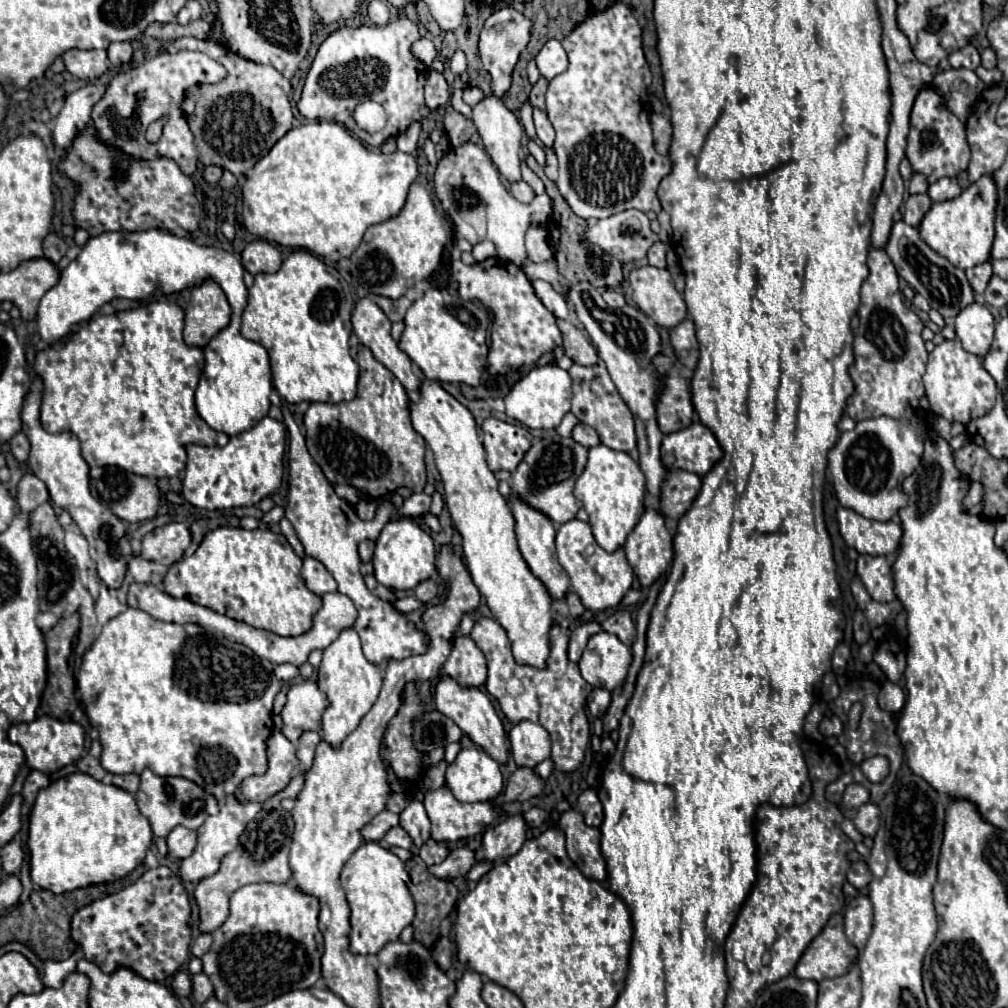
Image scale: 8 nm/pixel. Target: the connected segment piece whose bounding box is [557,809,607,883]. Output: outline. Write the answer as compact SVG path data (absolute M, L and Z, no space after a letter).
M569 809L561 815L557 827L565 833L565 847L569 859L583 871L587 879L605 881L605 859L601 855L599 847L599 829L587 827L583 821L583 815L575 809Z

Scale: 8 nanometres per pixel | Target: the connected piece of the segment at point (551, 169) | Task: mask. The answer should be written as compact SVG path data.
M545 146L543 147L543 150L546 154L545 174L551 181L556 182L558 177L558 160L555 151L552 148Z

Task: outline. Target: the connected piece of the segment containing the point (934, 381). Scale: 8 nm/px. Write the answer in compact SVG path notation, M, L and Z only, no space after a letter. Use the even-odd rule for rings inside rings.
M945 339L929 353L923 383L931 411L945 417L949 423L967 425L971 419L987 415L987 411L991 411L991 407L995 405L995 381L985 371L983 357L965 351L959 339Z

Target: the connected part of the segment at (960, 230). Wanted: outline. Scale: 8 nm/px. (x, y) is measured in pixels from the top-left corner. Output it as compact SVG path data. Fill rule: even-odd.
M983 175L979 181L969 185L959 197L949 199L947 203L933 203L917 227L919 237L937 255L943 255L959 269L981 265L989 259L993 237L995 237L995 227L993 227L995 201L997 201L995 181L989 175Z

